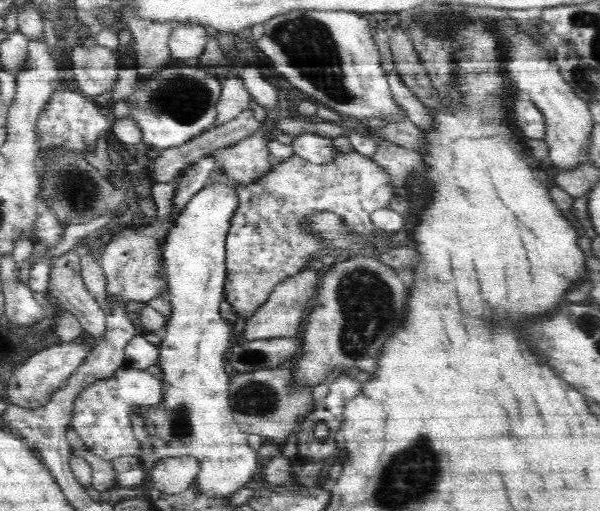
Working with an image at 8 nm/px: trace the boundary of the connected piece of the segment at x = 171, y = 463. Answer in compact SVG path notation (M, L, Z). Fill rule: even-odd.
M173 456L157 462L151 479L160 495L178 495L194 482L199 470L199 462L193 456Z

